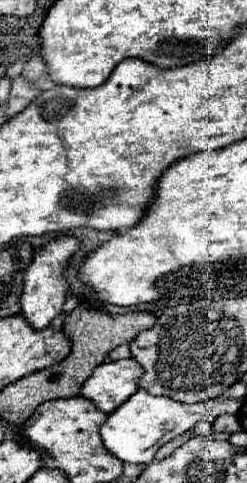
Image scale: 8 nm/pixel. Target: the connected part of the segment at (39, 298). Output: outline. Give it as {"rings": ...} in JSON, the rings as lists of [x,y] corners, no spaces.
{"rings":[[[61,237],[51,243],[47,243],[33,259],[29,269],[25,271],[25,281],[23,281],[23,295],[21,295],[21,315],[29,321],[33,329],[45,329],[53,321],[55,315],[61,313],[61,307],[65,303],[65,265],[71,259],[71,255],[79,249],[79,241],[73,237]]]}

